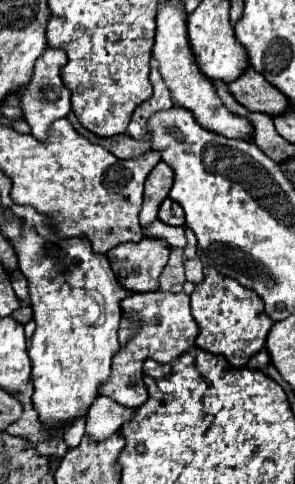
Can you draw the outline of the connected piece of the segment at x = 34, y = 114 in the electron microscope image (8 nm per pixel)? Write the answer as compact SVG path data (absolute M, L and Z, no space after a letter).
M47 48L45 54L37 60L35 70L33 70L33 78L31 84L27 88L21 90L21 106L25 112L25 120L31 126L31 134L37 140L45 140L49 126L67 116L71 110L71 92L65 88L65 84L61 82L61 68L67 64L67 54L63 50L55 50L55 48Z

